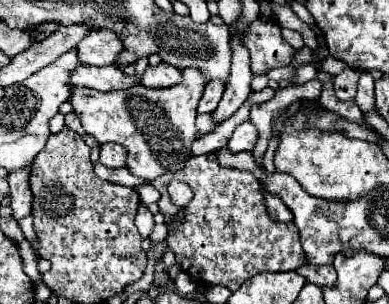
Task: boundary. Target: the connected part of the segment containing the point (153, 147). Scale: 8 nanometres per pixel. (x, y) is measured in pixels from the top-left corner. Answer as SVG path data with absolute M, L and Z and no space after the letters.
M188 68L188 72L182 74L184 74L184 84L162 90L144 88L142 84L116 92L74 88L70 102L86 134L94 136L100 144L104 142L122 144L128 152L126 168L130 170L130 174L146 182L152 182L166 172L180 170L186 164L186 160L192 156L190 148L198 134L194 124L196 104L200 100L200 92L204 90L206 80L200 80L200 76L192 72L192 68Z

